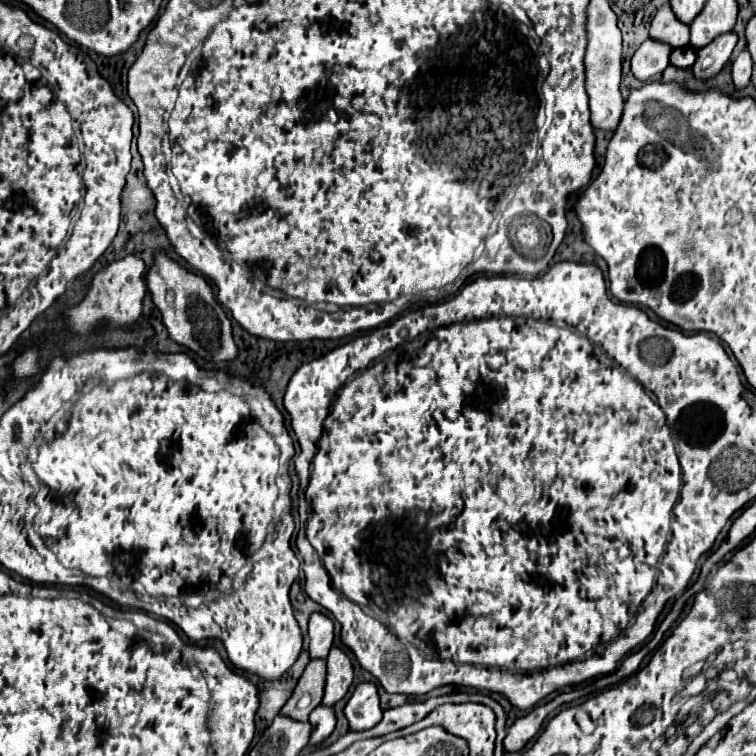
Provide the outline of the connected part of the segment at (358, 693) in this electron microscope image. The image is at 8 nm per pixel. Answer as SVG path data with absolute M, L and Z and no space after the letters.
M359 683L345 705L349 731L365 731L381 721L383 709L375 683Z

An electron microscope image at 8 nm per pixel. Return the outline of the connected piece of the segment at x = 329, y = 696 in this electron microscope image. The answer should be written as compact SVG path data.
M331 647L327 655L327 683L321 705L333 707L337 701L345 697L351 683L353 683L353 667L349 657L339 647Z

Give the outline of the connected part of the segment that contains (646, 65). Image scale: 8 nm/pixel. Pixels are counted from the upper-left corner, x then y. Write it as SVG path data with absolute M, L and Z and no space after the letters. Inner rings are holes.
M647 39L631 59L631 73L635 75L635 79L647 83L651 77L665 71L665 67L669 65L669 55L669 45Z

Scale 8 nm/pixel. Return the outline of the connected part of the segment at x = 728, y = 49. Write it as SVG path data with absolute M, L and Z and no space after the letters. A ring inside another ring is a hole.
M727 33L727 35L721 35L721 37L713 39L713 43L709 43L707 47L703 47L703 51L697 51L697 61L693 65L695 79L707 81L707 79L715 77L723 69L723 65L729 61L735 45L737 45L737 35L735 33ZM705 57L713 57L715 63L707 71L701 71L701 63L703 63Z

